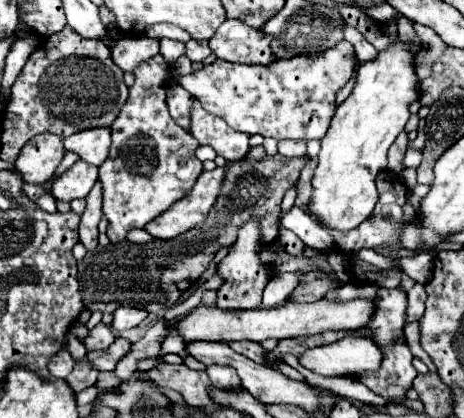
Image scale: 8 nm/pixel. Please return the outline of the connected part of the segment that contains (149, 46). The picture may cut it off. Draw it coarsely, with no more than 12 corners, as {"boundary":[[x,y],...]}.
{"boundary":[[126,36],[112,46],[124,72],[156,56],[160,40]]}

